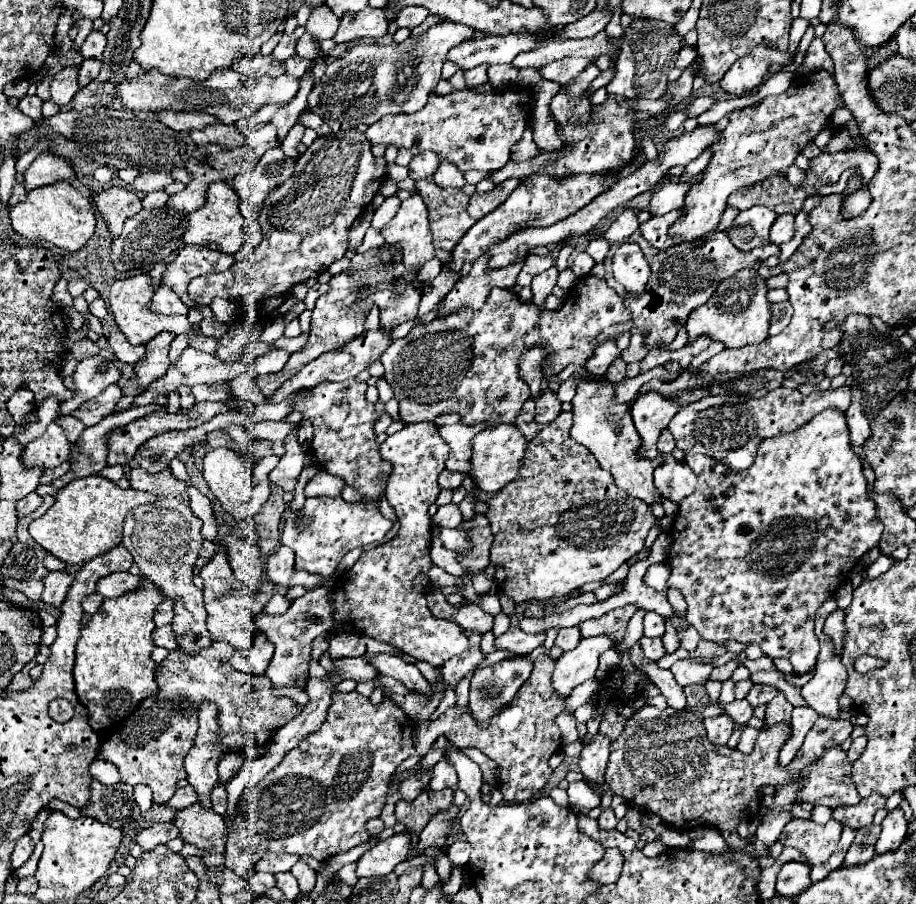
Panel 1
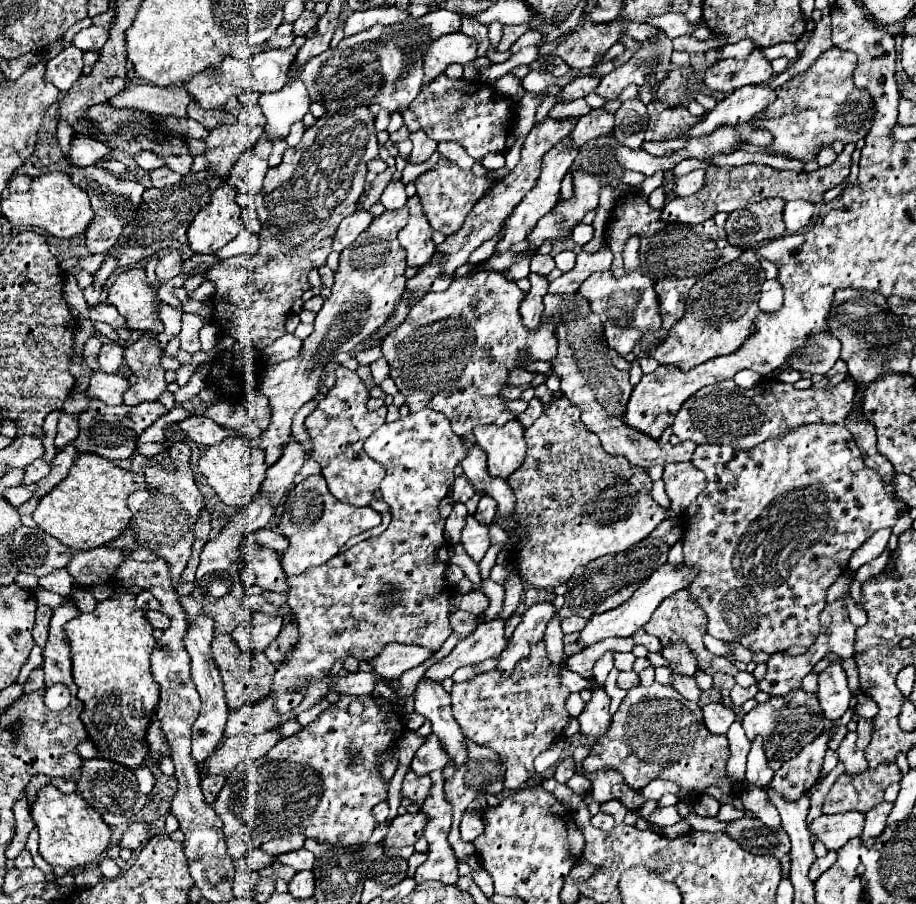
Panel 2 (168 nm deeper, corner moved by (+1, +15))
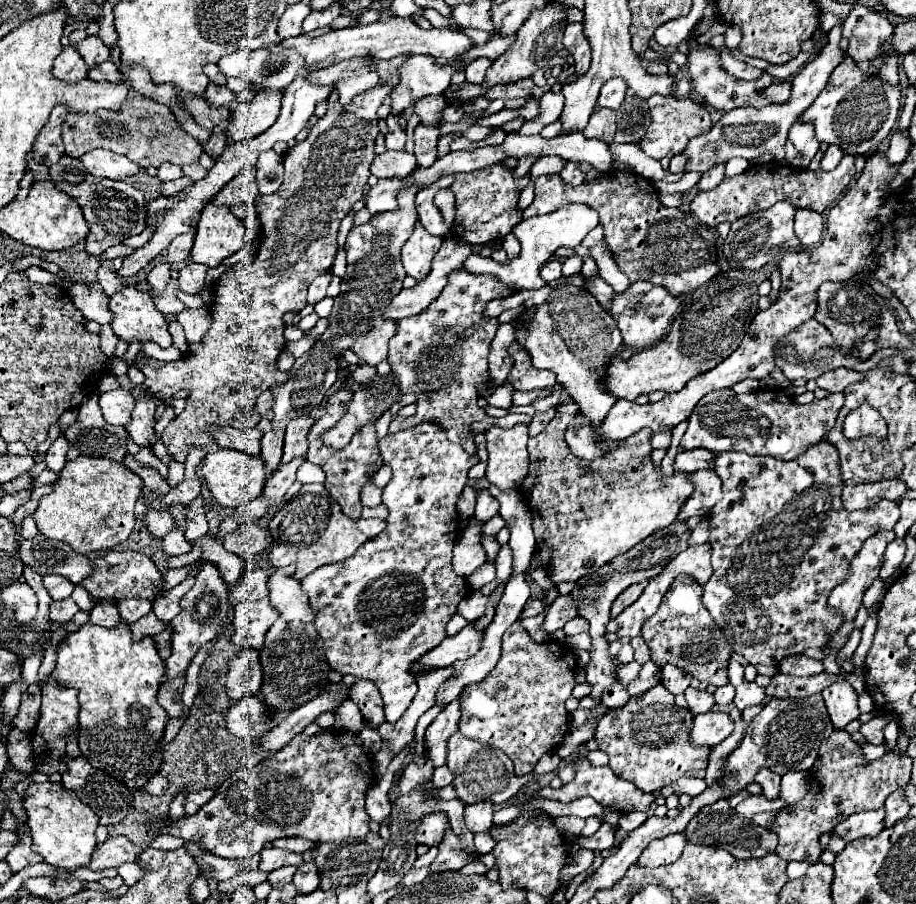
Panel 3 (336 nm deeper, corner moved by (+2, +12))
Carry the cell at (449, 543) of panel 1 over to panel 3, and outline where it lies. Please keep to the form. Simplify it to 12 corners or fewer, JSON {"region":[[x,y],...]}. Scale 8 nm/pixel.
{"region":[[495,515],[481,529],[481,535],[495,535],[503,529],[503,519]]}

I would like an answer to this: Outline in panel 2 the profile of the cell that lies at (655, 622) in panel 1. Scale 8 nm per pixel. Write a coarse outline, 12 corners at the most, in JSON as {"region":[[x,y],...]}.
{"region":[[688,590],[666,598],[644,630],[662,646],[686,642],[698,668],[736,676],[704,646],[706,614]]}

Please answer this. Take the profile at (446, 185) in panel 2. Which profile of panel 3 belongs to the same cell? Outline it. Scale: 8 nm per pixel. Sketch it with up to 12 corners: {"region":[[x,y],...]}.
{"region":[[501,165],[457,173],[459,239],[503,239],[521,221],[529,175]]}

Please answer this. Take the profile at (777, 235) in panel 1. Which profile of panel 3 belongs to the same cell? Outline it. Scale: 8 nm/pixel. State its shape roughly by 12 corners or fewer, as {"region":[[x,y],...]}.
{"region":[[797,209],[795,235],[801,245],[817,245],[823,217]]}

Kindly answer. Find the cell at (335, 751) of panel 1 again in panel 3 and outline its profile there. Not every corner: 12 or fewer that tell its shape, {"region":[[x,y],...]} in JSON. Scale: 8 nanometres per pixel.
{"region":[[297,735],[157,831],[227,859],[363,839],[371,757]]}

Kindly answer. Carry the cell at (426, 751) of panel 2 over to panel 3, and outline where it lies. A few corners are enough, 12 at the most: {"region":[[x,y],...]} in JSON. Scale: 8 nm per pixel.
{"region":[[455,699],[427,727],[425,757],[445,765],[447,739],[459,729]]}

